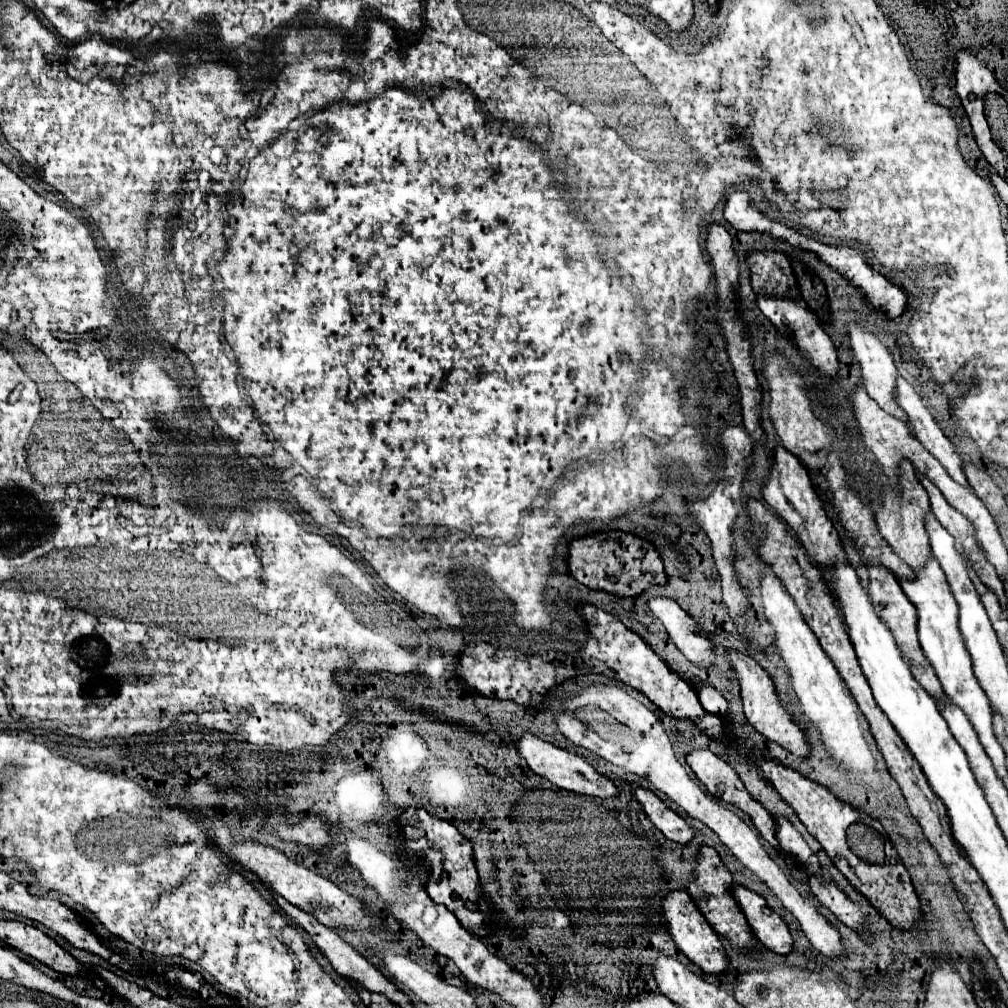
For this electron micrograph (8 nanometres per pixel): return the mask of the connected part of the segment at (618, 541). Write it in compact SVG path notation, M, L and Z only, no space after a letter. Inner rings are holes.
M622 531L596 533L582 539L574 539L570 545L568 567L572 577L578 579L582 585L590 589L602 589L618 597L638 597L650 585L666 583L664 563L658 549L642 537Z

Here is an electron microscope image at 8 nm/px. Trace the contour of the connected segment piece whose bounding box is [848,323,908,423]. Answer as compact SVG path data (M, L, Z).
M848 325L852 349L862 365L862 385L868 395L890 415L908 423L908 417L900 407L896 407L896 367L892 363L890 351L880 343L880 339L862 325Z

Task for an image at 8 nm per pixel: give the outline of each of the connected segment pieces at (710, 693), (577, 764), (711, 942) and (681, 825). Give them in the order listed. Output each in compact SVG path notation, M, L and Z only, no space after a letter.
M696 683L696 689L698 689L698 695L700 695L700 703L702 707L708 711L708 713L720 713L722 717L726 715L728 717L728 703L726 699L714 689L714 687L708 687L708 685L702 685L702 683Z
M524 733L524 735L520 737L520 741L518 741L518 753L526 759L528 767L530 767L536 775L548 779L550 783L554 783L554 785L560 787L560 789L574 791L574 793L580 793L580 795L600 797L600 799L610 799L610 797L616 797L616 795L618 795L616 785L614 785L608 777L600 775L586 759L582 759L582 757L578 757L576 753L570 753L570 751L566 751L566 749L560 749L560 747L556 747L556 745L544 743L542 739L534 737L532 733Z
M686 891L670 893L662 901L662 909L664 909L664 919L668 921L668 931L670 931L672 939L674 939L674 943L678 945L678 949L692 963L696 963L708 975L720 975L720 973L728 971L728 957L726 957L726 951L724 951L722 943L720 943L718 933L714 933L714 929L710 927L706 917L694 907L694 901L690 899L690 895Z
M636 789L634 791L638 803L644 807L648 819L670 839L680 845L688 845L694 837L694 829L688 827L688 823L672 811L664 801L660 801L652 791L646 789Z

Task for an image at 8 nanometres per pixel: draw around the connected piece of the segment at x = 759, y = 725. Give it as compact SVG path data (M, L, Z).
M728 651L728 661L732 663L736 675L738 675L738 681L740 681L740 687L742 687L742 703L744 703L744 715L748 719L748 723L758 731L762 733L764 737L776 741L778 745L782 745L786 751L798 755L798 757L808 757L810 755L810 743L808 743L808 737L804 735L804 729L798 727L792 719L792 715L782 707L780 703L780 697L776 693L776 687L770 679L770 675L748 655L744 653L738 653L738 651Z

